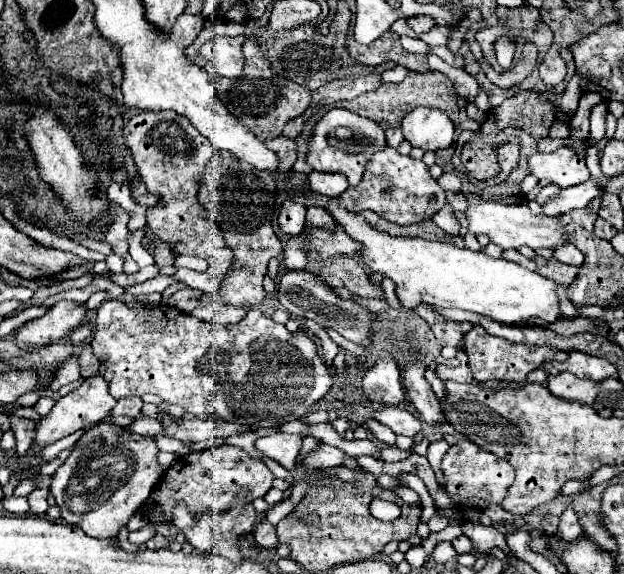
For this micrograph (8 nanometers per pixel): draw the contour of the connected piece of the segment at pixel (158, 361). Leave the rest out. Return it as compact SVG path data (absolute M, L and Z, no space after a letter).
M109 299L97 309L91 347L93 353L107 363L105 377L113 397L155 393L183 407L193 417L233 421L253 429L275 427L305 417L309 407L333 385L329 365L319 355L315 341L305 333L289 333L285 325L265 317L259 309L251 309L243 321L233 327L221 327L199 321L167 305L141 305L133 311L123 301Z

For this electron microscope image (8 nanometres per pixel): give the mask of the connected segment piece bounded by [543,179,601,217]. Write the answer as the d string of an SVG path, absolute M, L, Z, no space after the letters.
M589 179L587 183L581 183L581 185L575 185L575 187L567 187L567 189L561 189L557 195L553 195L545 205L543 205L543 215L547 217L559 217L559 215L565 215L573 209L581 209L581 207L587 207L589 201L593 197L601 195L599 187L595 185L593 179Z

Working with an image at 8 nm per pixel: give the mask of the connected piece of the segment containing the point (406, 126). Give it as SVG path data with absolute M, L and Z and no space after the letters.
M417 107L405 115L401 131L411 147L421 147L423 151L439 151L451 147L455 127L447 113L439 109Z

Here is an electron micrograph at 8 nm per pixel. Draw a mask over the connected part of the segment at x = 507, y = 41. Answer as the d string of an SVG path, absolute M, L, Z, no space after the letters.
M499 37L495 41L495 57L497 57L497 63L503 69L509 69L511 67L513 53L515 53L515 45L513 45L513 39L511 37Z

